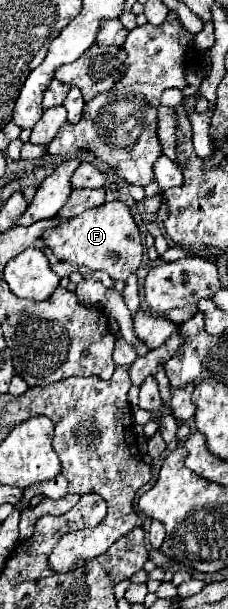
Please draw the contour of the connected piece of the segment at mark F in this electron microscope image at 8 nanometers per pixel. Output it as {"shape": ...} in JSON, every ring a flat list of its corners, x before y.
{"shape":[[104,202,102,206,88,208,84,214,78,214,70,220,60,220,56,216,50,220,54,220,56,226,48,228,42,234,42,240,60,262,102,270,114,282,126,280,142,262,142,238,124,202]]}

